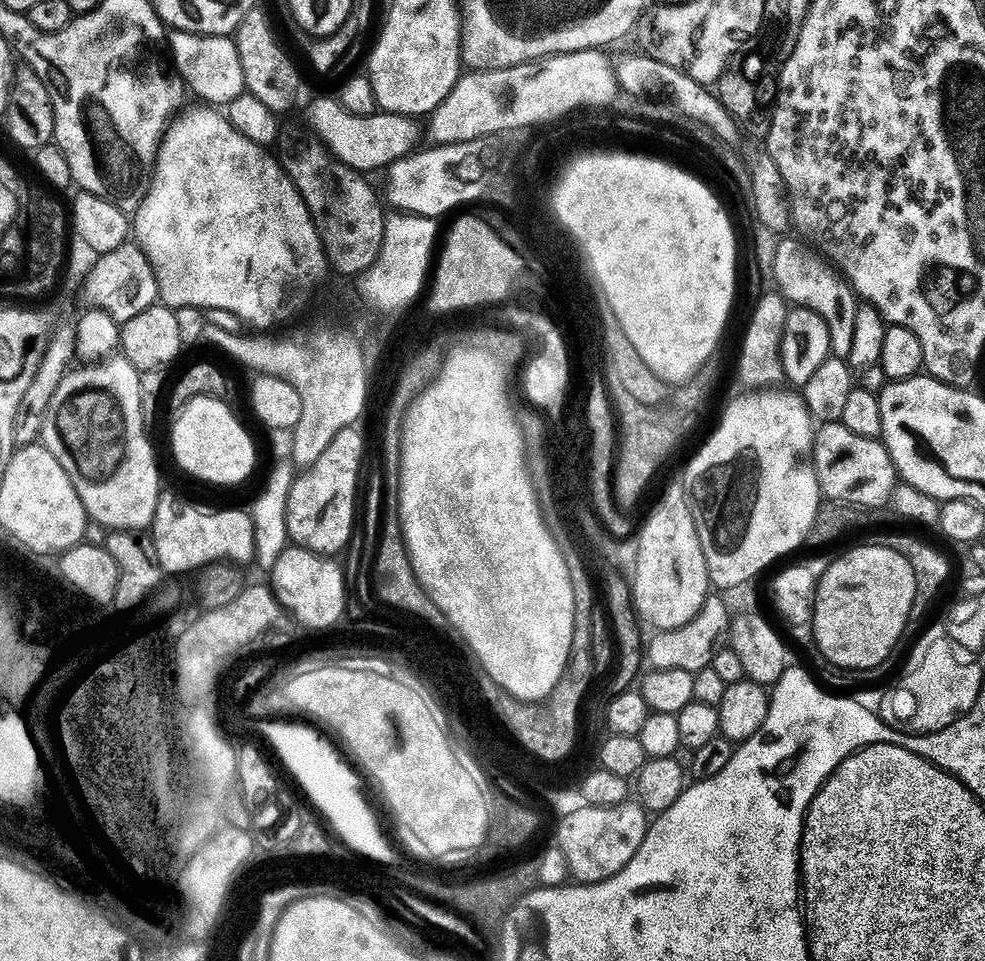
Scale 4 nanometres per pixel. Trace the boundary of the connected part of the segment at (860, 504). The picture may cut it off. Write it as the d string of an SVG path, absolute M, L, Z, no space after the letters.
M841 423L819 425L812 461L818 474L820 491L832 502L854 504L858 508L882 508L891 501L898 483L898 473L888 447L880 440L853 434Z

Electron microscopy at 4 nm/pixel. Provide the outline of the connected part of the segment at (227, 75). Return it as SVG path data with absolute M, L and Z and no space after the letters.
M169 31L168 47L171 63L176 63L175 71L183 78L191 95L201 96L208 106L226 106L234 102L234 98L245 95L244 75L242 74L242 58L238 58L236 41L232 36L195 36L189 32Z

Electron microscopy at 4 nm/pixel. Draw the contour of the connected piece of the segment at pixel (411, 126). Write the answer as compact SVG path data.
M320 98L308 108L309 128L336 160L361 174L386 170L417 149L417 121L402 115L377 112L374 115L352 115L337 99Z

